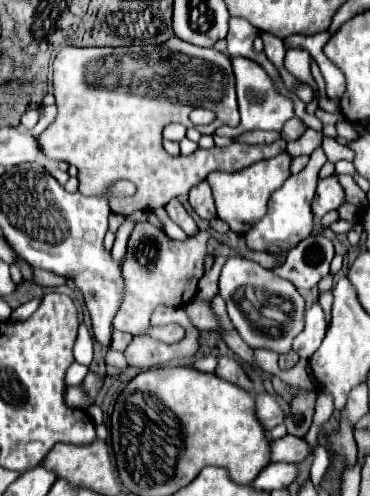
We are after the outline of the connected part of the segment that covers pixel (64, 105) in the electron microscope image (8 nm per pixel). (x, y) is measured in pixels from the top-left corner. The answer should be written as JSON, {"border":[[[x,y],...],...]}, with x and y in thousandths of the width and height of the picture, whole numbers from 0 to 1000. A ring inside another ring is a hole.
{"border":[[[465,75],[443,91],[422,95],[416,103],[395,107],[378,95],[173,95],[146,119],[146,196],[157,232],[146,248],[103,276],[114,308],[130,321],[178,325],[211,337],[211,365],[222,393],[270,393],[281,381],[319,365],[346,361],[368,373],[362,397],[335,397],[330,405],[297,401],[303,429],[351,433],[362,425],[411,425],[427,417],[449,417],[449,409],[481,393],[503,393],[524,373],[557,361],[562,349],[600,341],[600,345],[643,345],[676,337],[692,325],[746,317],[773,304],[773,284],[751,280],[730,292],[649,292],[627,288],[605,300],[562,300],[562,304],[524,304],[508,317],[465,317],[438,296],[438,260],[454,248],[492,248],[514,256],[514,224],[524,220],[524,196],[562,196],[562,220],[584,228],[584,240],[568,252],[535,256],[541,268],[578,268],[584,256],[616,252],[638,256],[649,248],[638,183],[632,183],[632,151],[622,115],[589,107],[584,99],[530,95],[519,87],[486,83]]]}

